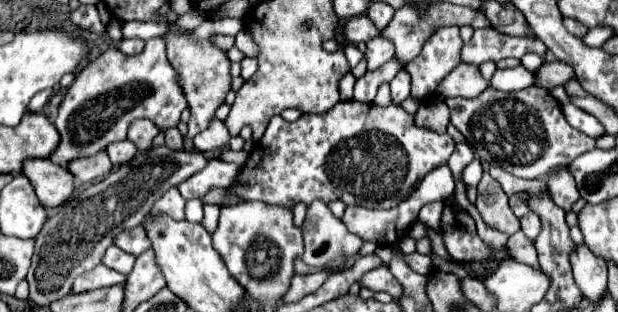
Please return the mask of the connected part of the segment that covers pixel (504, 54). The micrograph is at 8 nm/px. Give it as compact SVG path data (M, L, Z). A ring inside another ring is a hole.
M494 28L474 30L474 36L462 48L462 60L468 64L482 64L486 60L498 62L504 58L522 58L524 54L534 52L542 60L546 60L546 46L538 38L510 36L500 34Z

